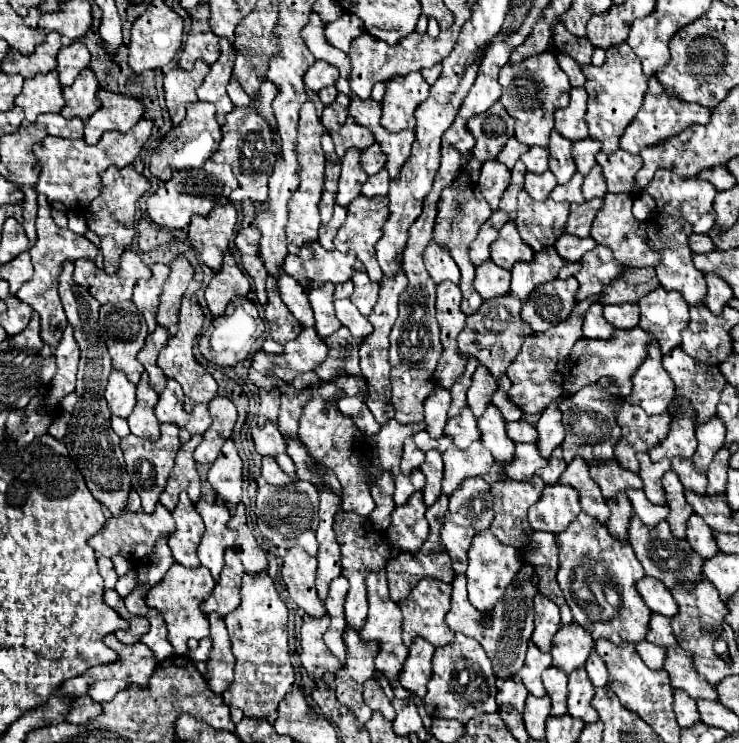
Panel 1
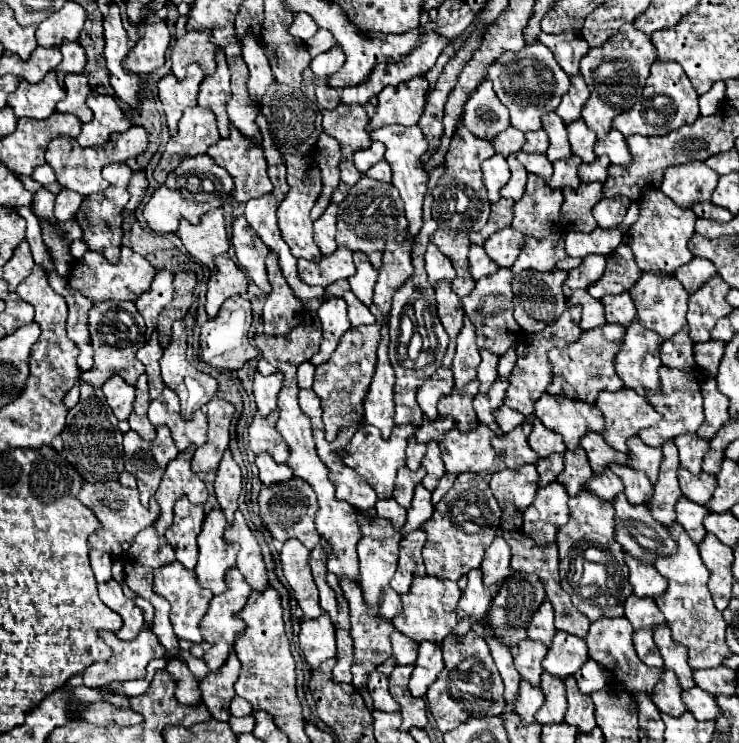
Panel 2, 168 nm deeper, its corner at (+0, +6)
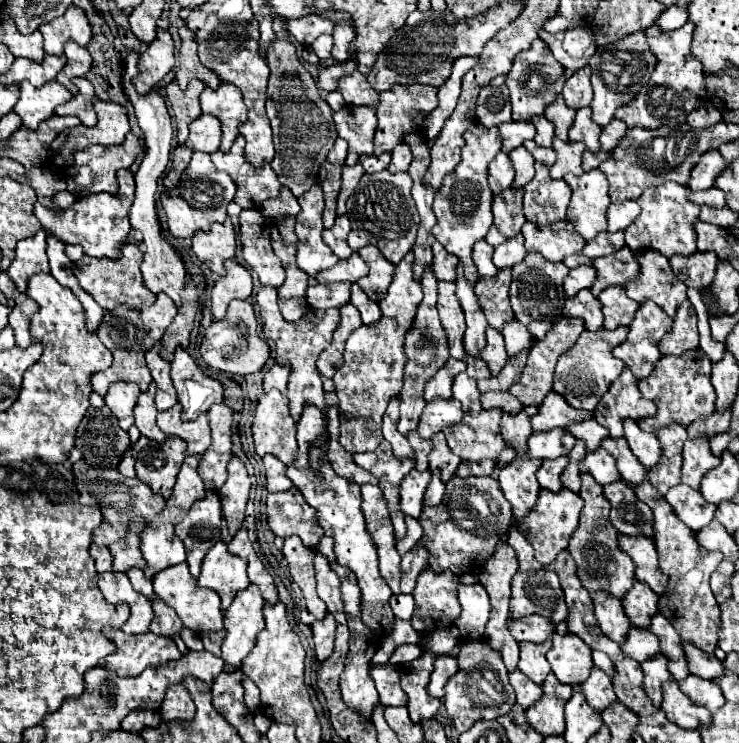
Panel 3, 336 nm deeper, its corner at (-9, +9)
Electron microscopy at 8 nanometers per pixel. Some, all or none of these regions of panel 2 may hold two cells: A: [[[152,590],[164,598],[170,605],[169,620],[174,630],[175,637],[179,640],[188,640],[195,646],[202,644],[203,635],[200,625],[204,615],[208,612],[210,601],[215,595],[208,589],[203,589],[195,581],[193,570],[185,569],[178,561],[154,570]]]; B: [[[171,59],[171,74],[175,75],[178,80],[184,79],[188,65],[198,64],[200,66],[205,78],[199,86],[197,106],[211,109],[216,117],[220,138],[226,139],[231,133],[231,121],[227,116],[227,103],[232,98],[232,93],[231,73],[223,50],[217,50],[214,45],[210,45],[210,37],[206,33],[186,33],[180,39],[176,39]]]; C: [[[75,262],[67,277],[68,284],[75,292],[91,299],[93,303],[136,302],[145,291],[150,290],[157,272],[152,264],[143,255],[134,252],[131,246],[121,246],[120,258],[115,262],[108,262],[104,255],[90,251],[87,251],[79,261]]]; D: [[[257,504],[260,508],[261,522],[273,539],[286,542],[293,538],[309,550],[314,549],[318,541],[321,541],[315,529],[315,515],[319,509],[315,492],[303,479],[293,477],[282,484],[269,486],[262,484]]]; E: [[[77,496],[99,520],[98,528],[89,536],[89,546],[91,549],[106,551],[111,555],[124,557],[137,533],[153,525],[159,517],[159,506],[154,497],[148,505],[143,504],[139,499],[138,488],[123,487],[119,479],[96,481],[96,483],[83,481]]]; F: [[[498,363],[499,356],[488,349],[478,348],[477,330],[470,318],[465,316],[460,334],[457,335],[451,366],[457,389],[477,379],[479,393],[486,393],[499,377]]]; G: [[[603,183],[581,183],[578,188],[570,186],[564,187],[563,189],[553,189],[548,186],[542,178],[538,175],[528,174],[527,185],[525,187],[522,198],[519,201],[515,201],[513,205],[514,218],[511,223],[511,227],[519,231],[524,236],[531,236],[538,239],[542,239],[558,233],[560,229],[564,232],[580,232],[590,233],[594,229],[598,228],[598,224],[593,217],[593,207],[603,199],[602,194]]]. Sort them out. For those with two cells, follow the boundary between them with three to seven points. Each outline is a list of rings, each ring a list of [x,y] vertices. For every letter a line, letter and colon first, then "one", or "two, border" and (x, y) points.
A: one
B: two, border (217, 50), (214, 54), (215, 69), (210, 75), (205, 76)
C: one
D: one
E: one
F: two, border (479, 348), (480, 360), (476, 368), (477, 378)
G: two, border (561, 190), (563, 200), (559, 217), (562, 228)

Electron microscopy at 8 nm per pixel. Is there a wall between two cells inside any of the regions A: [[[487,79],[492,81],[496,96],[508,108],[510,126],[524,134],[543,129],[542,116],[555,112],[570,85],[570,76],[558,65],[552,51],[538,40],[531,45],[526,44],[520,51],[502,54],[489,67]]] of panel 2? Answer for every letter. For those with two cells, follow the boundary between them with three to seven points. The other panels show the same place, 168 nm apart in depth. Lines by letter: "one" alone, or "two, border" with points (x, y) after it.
A: one

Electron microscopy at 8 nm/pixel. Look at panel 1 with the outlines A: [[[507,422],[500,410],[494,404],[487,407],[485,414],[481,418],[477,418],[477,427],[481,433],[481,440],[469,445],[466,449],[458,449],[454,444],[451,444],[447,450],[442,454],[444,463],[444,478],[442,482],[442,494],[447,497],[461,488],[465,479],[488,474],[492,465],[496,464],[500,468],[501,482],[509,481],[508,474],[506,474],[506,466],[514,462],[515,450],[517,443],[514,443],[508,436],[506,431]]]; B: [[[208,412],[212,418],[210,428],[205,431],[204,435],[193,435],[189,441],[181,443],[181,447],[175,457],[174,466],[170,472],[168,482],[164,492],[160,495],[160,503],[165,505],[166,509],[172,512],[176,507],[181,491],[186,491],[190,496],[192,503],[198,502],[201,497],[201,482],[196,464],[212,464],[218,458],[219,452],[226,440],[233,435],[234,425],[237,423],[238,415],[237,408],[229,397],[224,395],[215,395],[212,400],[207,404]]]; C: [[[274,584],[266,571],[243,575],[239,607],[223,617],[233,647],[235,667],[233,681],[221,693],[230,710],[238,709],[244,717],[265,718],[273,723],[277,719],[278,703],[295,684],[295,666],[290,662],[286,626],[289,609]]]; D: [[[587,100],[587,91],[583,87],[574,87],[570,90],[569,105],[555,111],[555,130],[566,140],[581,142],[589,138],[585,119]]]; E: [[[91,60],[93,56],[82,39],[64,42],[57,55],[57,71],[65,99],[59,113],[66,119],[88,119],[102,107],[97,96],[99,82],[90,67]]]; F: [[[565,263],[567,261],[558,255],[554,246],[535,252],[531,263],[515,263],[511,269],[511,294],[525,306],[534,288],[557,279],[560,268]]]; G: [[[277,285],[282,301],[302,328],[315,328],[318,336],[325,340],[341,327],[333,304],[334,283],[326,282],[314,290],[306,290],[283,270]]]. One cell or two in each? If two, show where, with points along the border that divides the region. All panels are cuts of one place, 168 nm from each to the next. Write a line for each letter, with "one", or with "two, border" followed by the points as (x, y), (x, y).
A: two, border (481, 441), (481, 444), (490, 453), (494, 463)
B: two, border (203, 435), (193, 451), (193, 458), (197, 462)
C: one
D: one
E: two, border (89, 66), (71, 83), (63, 86)
F: one
G: two, border (307, 290), (307, 299), (311, 306), (315, 327)

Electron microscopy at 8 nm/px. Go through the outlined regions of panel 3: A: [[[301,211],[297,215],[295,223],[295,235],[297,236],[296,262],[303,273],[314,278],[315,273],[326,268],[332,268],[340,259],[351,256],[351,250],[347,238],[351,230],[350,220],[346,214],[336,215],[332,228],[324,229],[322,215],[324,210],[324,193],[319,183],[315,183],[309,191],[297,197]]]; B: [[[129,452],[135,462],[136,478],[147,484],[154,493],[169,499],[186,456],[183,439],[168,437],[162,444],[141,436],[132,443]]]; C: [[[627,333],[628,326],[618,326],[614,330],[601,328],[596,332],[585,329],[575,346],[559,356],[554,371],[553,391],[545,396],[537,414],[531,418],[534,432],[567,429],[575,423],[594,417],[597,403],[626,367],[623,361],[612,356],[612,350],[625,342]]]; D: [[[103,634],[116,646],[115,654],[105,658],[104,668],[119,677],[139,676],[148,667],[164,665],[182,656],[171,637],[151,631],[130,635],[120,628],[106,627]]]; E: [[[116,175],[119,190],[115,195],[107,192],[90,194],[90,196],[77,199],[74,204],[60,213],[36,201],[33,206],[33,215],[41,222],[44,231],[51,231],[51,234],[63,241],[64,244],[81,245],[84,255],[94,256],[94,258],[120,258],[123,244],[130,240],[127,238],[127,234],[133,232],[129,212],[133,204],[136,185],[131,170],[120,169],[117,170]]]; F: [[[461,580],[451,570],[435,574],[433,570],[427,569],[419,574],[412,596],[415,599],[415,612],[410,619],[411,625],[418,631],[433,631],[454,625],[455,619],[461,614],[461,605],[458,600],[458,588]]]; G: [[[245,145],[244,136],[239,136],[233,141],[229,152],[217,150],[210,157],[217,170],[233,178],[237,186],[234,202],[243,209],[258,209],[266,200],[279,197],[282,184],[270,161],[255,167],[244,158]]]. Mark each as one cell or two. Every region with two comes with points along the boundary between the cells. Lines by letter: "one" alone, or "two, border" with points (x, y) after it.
A: two, border (323, 228), (321, 237), (324, 243), (339, 259)
B: one
C: two, border (553, 391), (559, 393), (575, 408), (593, 412)
D: one
E: one
F: one
G: one

